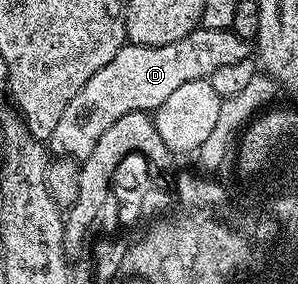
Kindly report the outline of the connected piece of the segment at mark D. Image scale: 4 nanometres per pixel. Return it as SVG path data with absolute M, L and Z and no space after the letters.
M199 26L191 34L179 38L179 42L167 42L167 46L147 46L146 44L126 43L99 70L87 78L87 86L71 98L67 110L59 117L59 123L50 134L47 144L61 158L72 158L78 162L86 160L95 150L95 142L107 131L111 122L119 122L123 114L156 110L167 101L172 93L185 82L208 78L219 66L230 62L250 59L250 41L239 38L233 31L207 29Z

